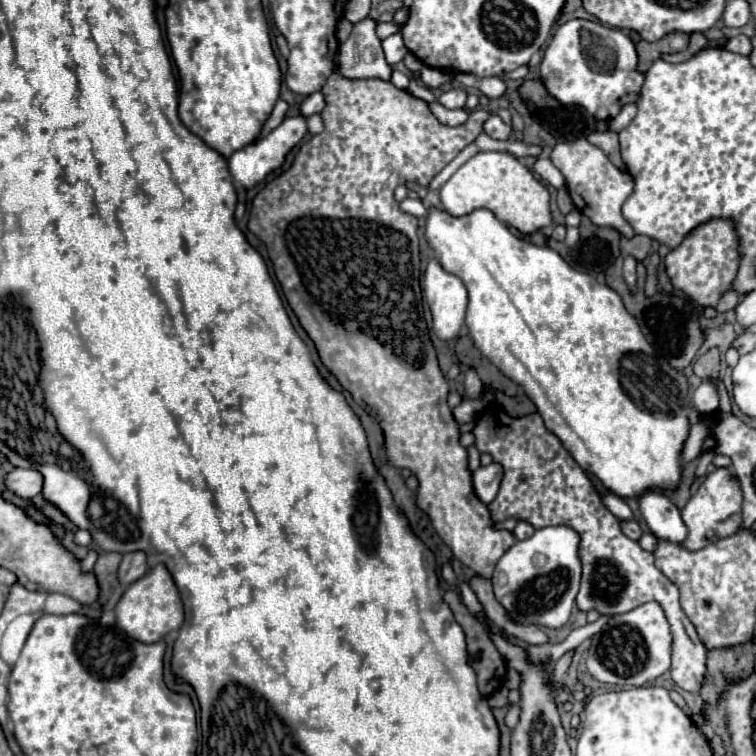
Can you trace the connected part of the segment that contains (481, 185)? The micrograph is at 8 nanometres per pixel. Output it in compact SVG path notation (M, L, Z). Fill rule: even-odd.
M479 152L469 158L439 190L443 208L453 216L469 214L477 208L491 210L501 222L523 234L533 234L551 224L549 192L535 180L531 170L509 152Z

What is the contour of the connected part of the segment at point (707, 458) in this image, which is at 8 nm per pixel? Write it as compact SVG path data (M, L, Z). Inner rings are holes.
M707 450L699 456L699 464L697 464L697 470L695 470L695 478L701 478L701 476L707 475L710 466L711 460L713 460L713 452Z

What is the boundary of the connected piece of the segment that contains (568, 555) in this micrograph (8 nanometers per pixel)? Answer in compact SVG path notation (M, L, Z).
M547 526L535 530L535 534L527 540L517 540L499 560L493 574L493 590L497 600L505 606L509 616L519 624L537 624L547 628L561 628L575 606L575 596L579 592L581 582L581 560L579 560L579 544L581 536L569 526Z

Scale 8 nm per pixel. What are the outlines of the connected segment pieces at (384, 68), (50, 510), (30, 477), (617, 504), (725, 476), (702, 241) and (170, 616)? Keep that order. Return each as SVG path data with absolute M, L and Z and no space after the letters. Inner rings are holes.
M363 18L353 26L347 42L337 54L337 70L347 78L381 78L391 80L393 68L385 62L381 40L375 34L377 20ZM373 48L373 50L369 50Z
M39 494L37 498L33 498L31 502L33 502L33 504L39 508L39 512L41 512L43 516L47 516L51 522L61 524L61 526L65 526L65 528L67 528L67 530L71 530L71 532L75 532L75 530L77 530L77 528L75 528L75 524L71 524L71 522L69 522L69 520L67 520L67 518L65 518L65 516L63 516L63 514L61 514L53 504L51 504L51 502L47 502L41 494Z
M15 468L15 470L11 470L11 472L5 474L5 486L13 494L31 500L33 496L37 496L41 492L41 488L43 488L43 476L37 470Z
M605 494L605 496L601 496L601 500L603 500L605 508L607 508L609 512L613 512L619 520L631 520L631 518L633 518L631 508L629 508L619 496L615 496L615 494Z
M717 468L711 472L681 510L681 518L687 526L687 538L681 542L681 548L691 552L741 530L741 486L737 476L727 468Z
M711 220L691 232L679 248L671 250L665 258L665 270L673 286L691 296L701 306L717 306L721 294L731 288L739 266L737 234L727 220Z
M157 564L141 580L133 582L115 606L117 626L139 642L157 642L171 630L179 630L183 624L183 604L177 586L163 564Z

